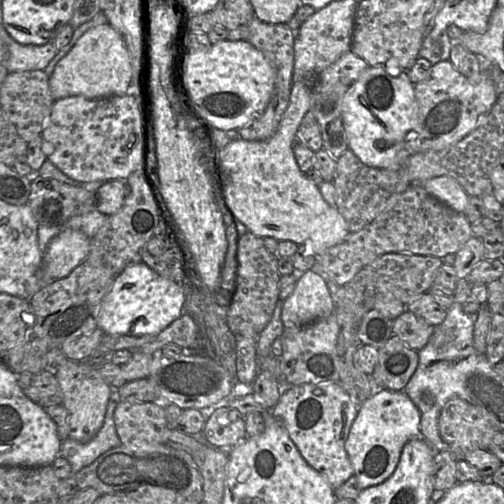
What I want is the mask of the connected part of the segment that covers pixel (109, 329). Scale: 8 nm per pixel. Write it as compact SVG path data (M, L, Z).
M143 262L125 267L104 296L97 327L111 335L156 335L184 312L185 290Z

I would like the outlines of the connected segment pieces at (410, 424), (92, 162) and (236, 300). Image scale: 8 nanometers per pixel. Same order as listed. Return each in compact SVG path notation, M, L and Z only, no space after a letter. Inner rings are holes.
M376 388L374 394L360 406L346 439L345 450L351 461L354 476L362 489L381 484L393 474L405 444L411 438L420 436L420 418L419 409L404 391Z
M124 95L100 99L69 96L54 100L49 118L41 133L42 148L47 155L47 160L73 180L84 183L126 180L133 171L140 168L140 126L138 96ZM134 140L133 147L127 148L128 142Z
M247 232L238 239L236 288L227 310L227 324L236 336L255 338L270 322L279 300L278 256L270 252L263 237Z

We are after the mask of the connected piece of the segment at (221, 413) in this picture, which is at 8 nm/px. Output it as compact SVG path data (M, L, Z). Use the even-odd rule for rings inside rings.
M229 406L220 407L205 421L202 435L211 447L231 449L245 440L245 416Z

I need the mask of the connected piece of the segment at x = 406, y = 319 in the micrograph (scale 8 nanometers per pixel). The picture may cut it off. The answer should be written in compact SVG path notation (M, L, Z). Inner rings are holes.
M408 310L394 320L392 328L394 336L416 351L429 343L434 330L435 326Z

